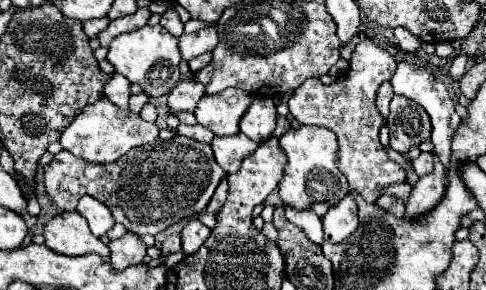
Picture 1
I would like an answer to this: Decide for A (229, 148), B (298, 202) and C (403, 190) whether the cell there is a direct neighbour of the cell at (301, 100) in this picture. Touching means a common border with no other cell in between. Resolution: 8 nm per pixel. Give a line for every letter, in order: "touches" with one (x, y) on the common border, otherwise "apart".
A: apart
B: touches (336, 153)
C: touches (393, 184)

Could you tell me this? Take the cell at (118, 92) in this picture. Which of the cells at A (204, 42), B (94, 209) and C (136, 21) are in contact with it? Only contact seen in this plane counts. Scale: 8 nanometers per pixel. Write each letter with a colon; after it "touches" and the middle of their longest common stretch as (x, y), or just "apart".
A: apart
B: apart
C: apart

